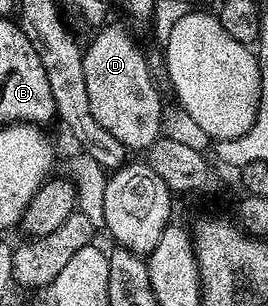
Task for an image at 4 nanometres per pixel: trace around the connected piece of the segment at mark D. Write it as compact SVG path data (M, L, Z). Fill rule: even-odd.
M106 22L96 28L97 36L83 47L83 81L87 81L87 101L91 103L91 113L107 133L121 141L127 149L133 147L148 148L162 134L161 131L161 95L157 92L150 70L146 52L137 48L133 35L121 23Z

